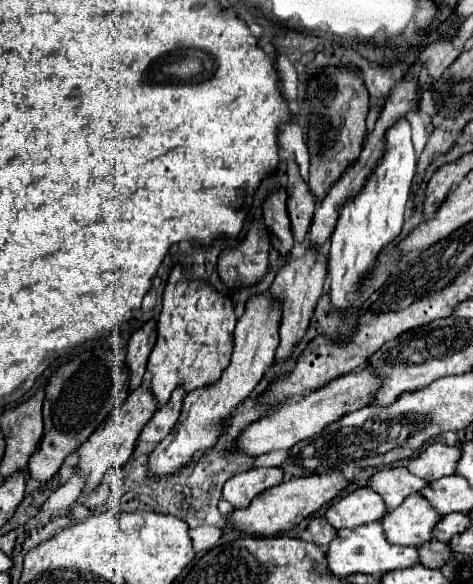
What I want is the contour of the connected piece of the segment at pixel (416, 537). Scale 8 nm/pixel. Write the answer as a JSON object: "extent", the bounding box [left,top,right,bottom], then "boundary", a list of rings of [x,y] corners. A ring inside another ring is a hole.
{"extent":[382,493,442,547],"boundary":[[[416,493],[406,497],[400,507],[386,513],[382,527],[390,543],[418,547],[426,541],[432,541],[432,529],[440,519],[442,515]]]}

